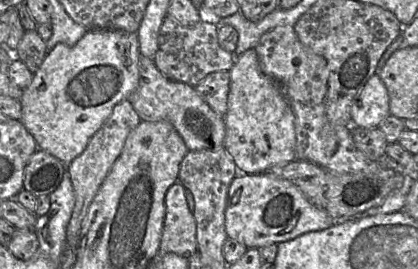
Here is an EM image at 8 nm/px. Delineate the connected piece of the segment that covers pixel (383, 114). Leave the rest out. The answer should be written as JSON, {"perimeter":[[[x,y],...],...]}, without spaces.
{"perimeter":[[[375,73],[353,101],[352,127],[378,128],[389,115],[388,91],[379,74]]]}

